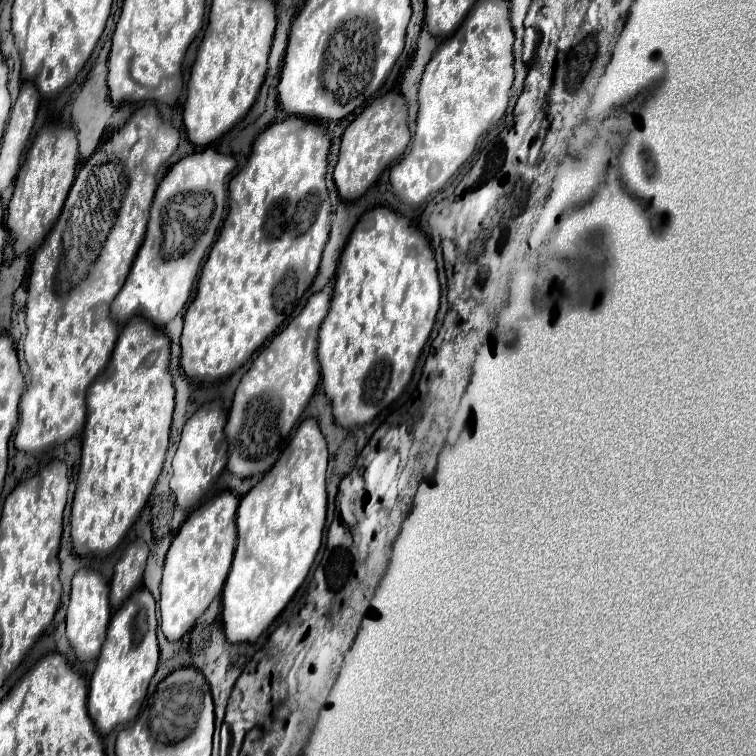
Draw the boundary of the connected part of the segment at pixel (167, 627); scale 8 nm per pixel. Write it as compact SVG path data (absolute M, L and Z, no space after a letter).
M222 492L214 500L194 510L180 526L166 556L160 598L160 628L170 642L180 640L194 622L206 612L214 596L222 592L226 582L234 548L236 548L236 510L240 496Z

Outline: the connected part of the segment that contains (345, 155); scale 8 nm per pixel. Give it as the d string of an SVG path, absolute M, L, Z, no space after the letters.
M388 92L364 108L364 112L344 130L340 158L334 168L334 182L344 200L360 198L382 174L382 170L400 158L410 142L408 102L398 92Z

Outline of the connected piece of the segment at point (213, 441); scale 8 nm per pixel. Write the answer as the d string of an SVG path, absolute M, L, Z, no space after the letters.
M208 402L204 406L200 406L192 418L184 424L180 442L178 442L178 450L176 456L172 460L172 480L170 480L170 488L176 494L176 504L184 510L192 508L194 504L200 502L202 494L206 492L208 484L212 482L212 468L218 456L218 444L224 438L224 422L226 422L228 414L224 412L220 402Z

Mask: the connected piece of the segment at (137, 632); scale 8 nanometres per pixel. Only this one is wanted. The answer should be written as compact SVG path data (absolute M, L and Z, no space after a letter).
M140 588L116 610L110 620L106 642L90 678L88 714L100 734L110 734L118 724L130 722L138 716L148 684L158 666L156 640L156 602L146 588Z

